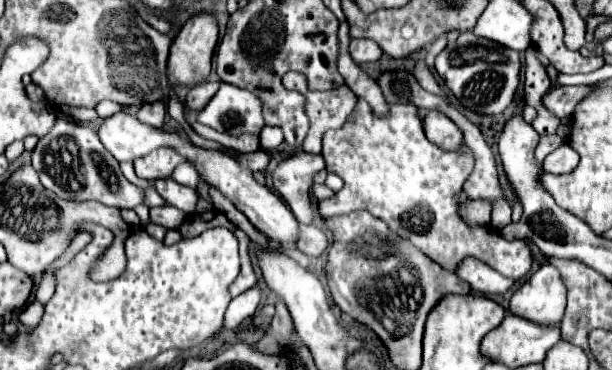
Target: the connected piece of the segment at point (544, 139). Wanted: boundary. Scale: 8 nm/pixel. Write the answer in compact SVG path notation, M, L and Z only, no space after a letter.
M542 135L542 137L540 137L540 143L538 143L538 147L536 147L536 161L542 165L544 157L546 157L548 153L552 153L554 149L558 149L560 145L562 145L562 139L560 139L558 135Z

